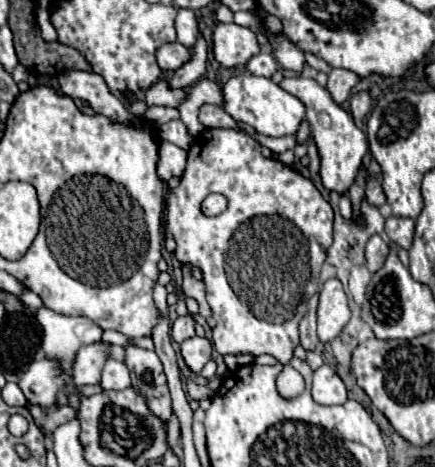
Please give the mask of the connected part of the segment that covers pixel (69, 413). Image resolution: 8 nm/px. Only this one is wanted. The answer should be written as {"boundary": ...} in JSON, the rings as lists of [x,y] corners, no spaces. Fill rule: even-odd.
{"boundary":[[[29,407],[29,411],[31,411],[37,427],[43,427],[43,429],[47,431],[47,435],[45,435],[45,447],[47,447],[47,449],[53,447],[53,443],[51,443],[51,431],[53,431],[57,425],[65,423],[67,419],[71,419],[71,417],[75,415],[75,411],[73,411],[71,407],[51,407],[51,409],[47,409],[47,411],[43,411],[43,409],[39,409],[39,407]]]}

